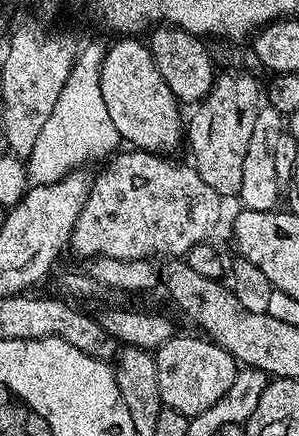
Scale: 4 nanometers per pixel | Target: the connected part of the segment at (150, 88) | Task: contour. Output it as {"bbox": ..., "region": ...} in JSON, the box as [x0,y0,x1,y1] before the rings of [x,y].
{"bbox":[101,35,183,155],"region":[[[125,35],[117,42],[110,44],[106,57],[102,61],[101,85],[103,100],[107,103],[108,114],[115,123],[115,128],[122,142],[130,141],[133,149],[143,149],[147,153],[158,155],[172,154],[172,149],[183,141],[183,113],[177,97],[167,87],[163,75],[159,75],[159,67],[155,67],[155,59],[151,55],[148,44],[133,35]]]}

